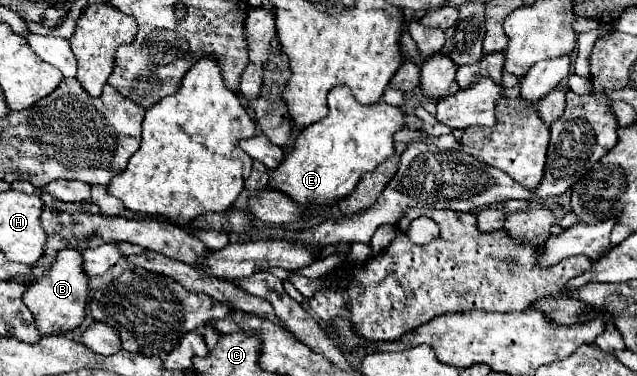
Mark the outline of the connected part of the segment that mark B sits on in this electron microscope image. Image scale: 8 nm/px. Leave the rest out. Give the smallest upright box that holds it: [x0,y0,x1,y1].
[24,249,88,335]

